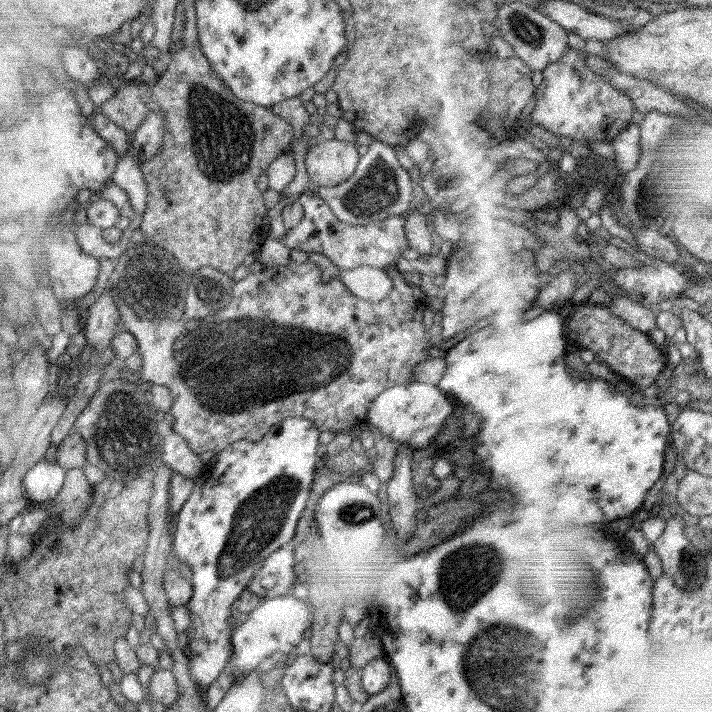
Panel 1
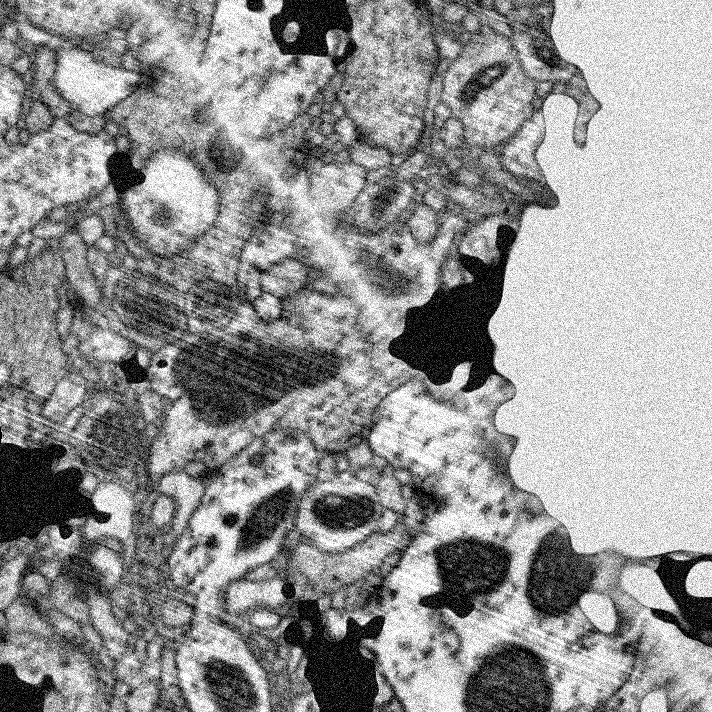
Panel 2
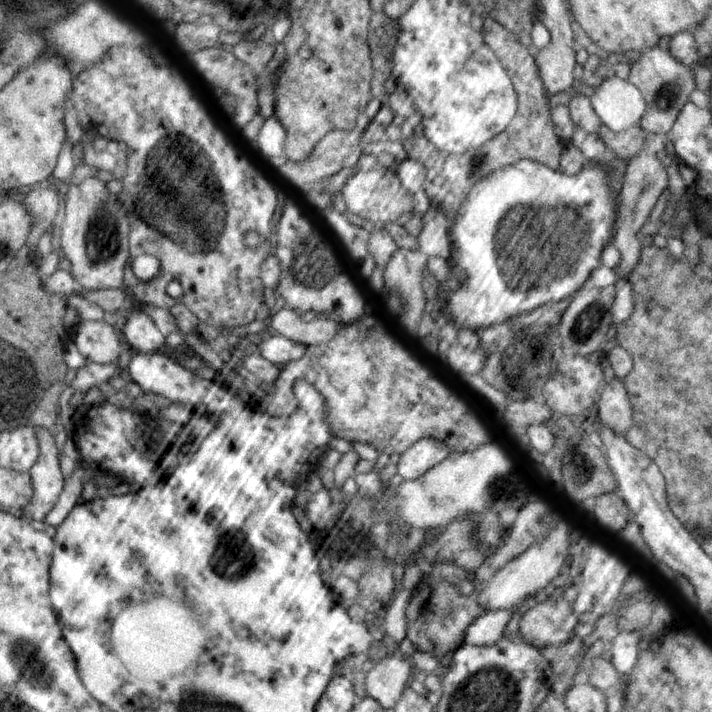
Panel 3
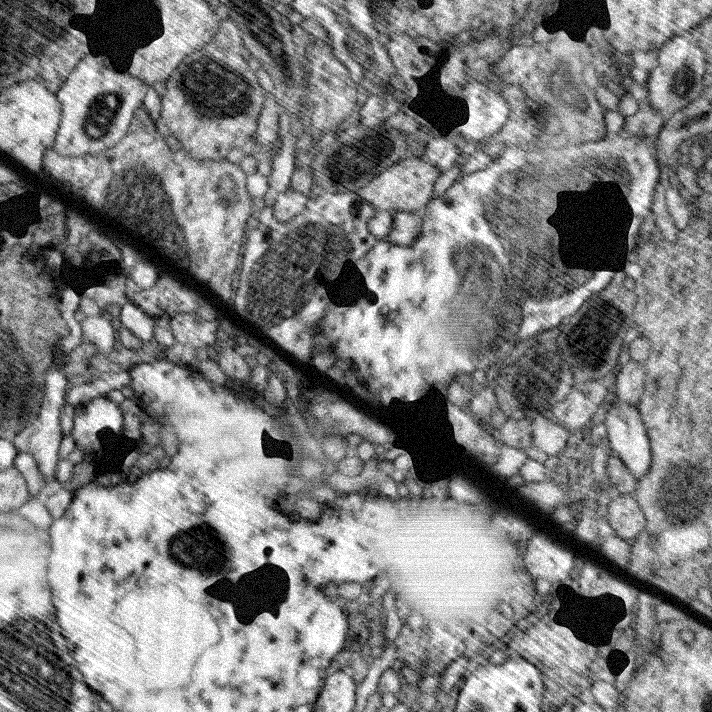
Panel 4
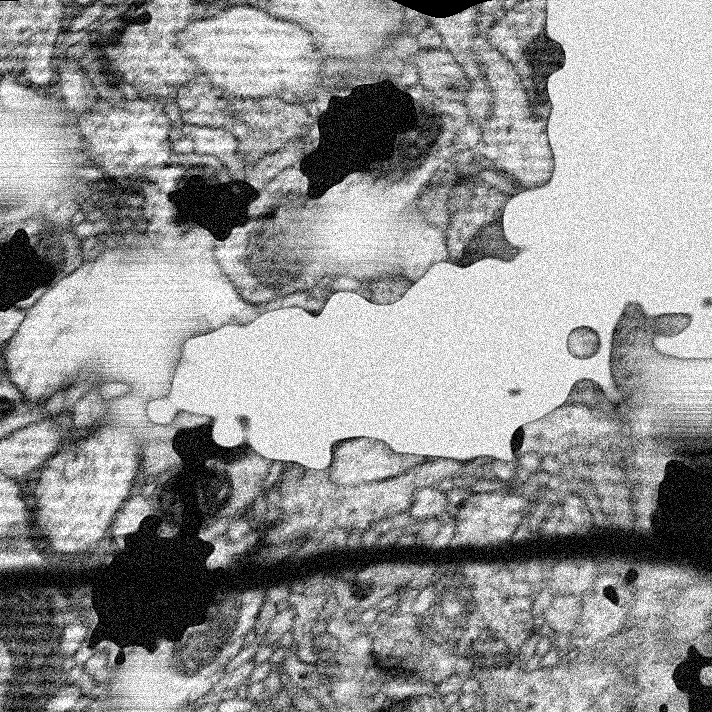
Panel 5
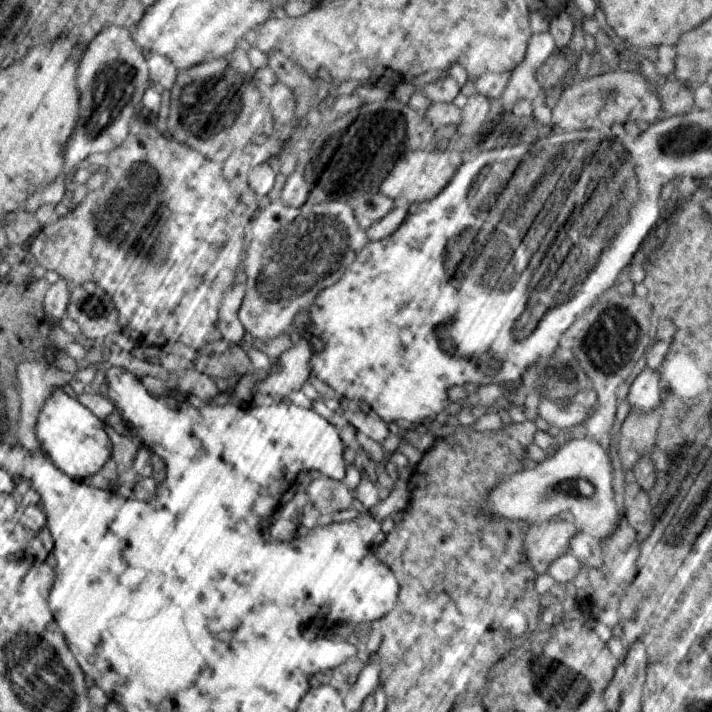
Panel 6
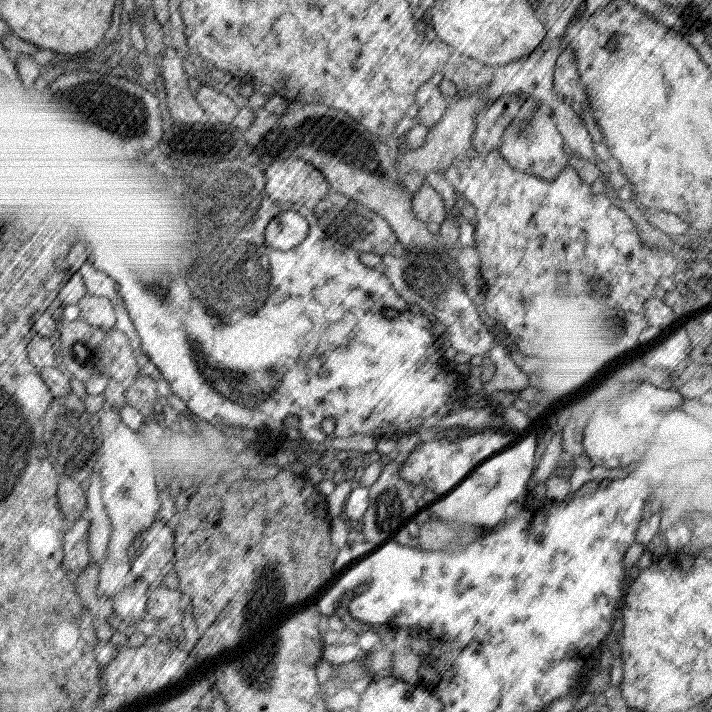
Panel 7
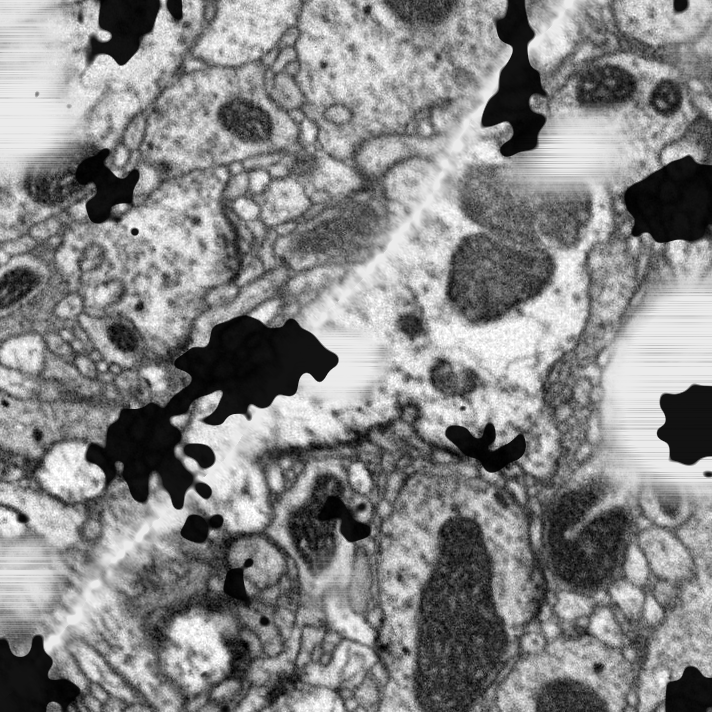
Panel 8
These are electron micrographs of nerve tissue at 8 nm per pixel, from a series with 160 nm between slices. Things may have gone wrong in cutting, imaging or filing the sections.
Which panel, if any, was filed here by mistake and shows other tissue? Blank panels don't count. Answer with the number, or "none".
5

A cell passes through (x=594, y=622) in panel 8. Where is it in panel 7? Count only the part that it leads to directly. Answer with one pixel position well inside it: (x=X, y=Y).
(x=131, y=604)

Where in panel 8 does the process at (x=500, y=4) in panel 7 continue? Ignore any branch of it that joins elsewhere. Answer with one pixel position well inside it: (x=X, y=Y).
(x=254, y=9)

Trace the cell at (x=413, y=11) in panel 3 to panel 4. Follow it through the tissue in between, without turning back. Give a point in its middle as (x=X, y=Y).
(x=480, y=112)

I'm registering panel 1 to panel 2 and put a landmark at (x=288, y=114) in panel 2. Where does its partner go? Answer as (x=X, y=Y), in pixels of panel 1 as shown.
(x=280, y=96)

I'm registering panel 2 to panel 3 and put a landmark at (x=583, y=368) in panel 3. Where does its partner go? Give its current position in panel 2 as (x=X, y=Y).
(x=104, y=343)

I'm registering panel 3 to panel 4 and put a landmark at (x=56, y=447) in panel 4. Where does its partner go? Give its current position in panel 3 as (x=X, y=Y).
(x=52, y=455)

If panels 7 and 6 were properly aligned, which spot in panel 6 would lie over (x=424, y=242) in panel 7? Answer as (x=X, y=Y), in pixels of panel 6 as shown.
(x=299, y=225)

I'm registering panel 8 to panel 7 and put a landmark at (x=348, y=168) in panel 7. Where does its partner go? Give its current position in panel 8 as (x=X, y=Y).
(x=363, y=166)

